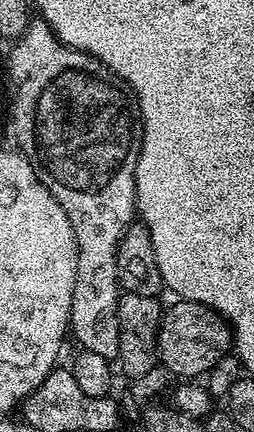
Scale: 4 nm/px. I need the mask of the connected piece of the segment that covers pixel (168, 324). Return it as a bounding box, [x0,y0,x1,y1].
[157,299,234,379]

